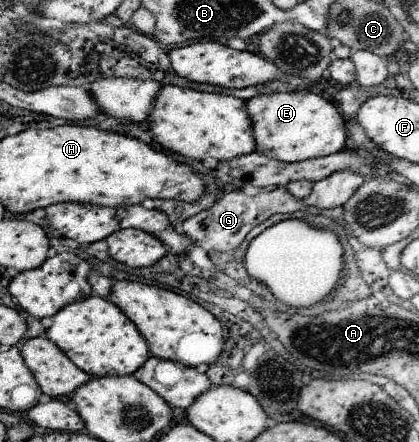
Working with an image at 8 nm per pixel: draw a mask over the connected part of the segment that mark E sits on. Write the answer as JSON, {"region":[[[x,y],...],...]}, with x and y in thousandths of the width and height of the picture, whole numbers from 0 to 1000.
{"region":[[[740,206],[599,213],[587,229],[604,281],[611,342],[692,371],[780,355],[833,330],[826,271],[792,226]]]}

